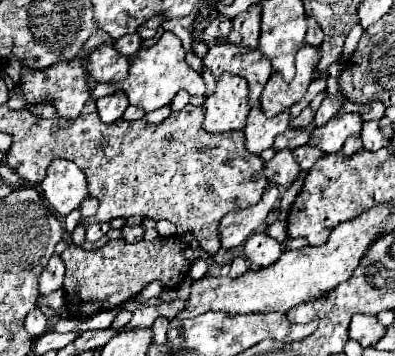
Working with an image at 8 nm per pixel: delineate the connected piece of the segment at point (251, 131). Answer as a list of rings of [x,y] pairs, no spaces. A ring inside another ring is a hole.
[[[254,105],[246,127],[244,127],[244,135],[246,135],[246,149],[250,153],[262,153],[264,149],[270,149],[274,145],[276,135],[284,133],[290,127],[290,115],[288,111],[276,115],[276,117],[266,117],[260,109],[260,105]]]

